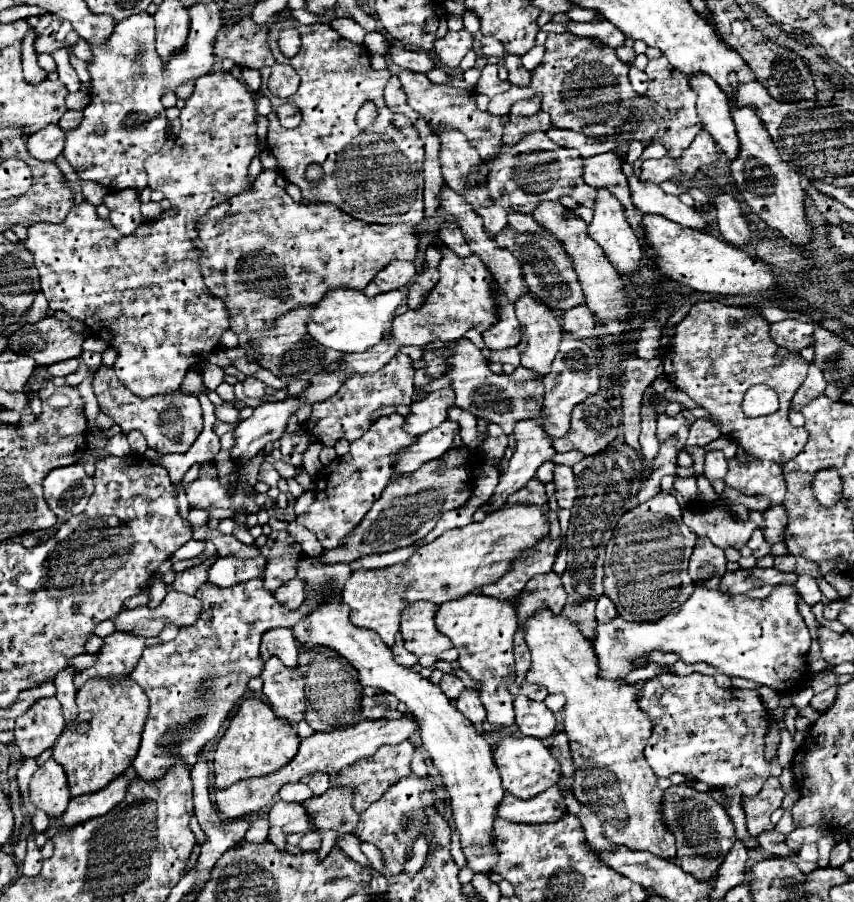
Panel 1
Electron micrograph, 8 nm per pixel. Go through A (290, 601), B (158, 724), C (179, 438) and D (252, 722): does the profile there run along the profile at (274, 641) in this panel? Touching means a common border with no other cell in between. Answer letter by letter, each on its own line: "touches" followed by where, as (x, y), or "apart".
A: apart
B: touches (264, 633)
C: apart
D: apart

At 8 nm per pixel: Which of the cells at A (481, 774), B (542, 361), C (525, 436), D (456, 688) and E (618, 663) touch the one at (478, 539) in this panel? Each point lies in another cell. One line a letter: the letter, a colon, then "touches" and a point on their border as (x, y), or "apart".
A: touches (352, 622)
B: apart
C: touches (490, 512)
D: apart
E: apart

